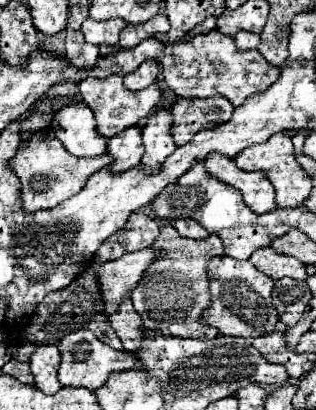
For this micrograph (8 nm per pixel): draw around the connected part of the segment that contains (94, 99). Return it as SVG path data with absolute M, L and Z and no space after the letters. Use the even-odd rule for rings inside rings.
M111 75L107 79L89 77L79 83L79 91L83 95L83 101L93 109L93 115L97 121L97 131L107 139L125 131L127 127L137 125L143 117L147 117L155 109L155 105L161 99L161 89L157 83L149 85L147 89L141 89L141 91L129 91L123 87L121 75Z

